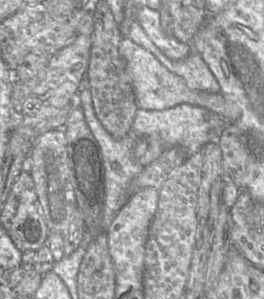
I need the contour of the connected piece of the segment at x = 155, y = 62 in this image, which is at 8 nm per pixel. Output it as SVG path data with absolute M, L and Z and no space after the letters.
M123 37L119 52L126 62L138 108L145 110L165 110L181 103L187 103L211 110L228 122L235 122L241 115L241 109L228 101L222 94L191 90L184 79L167 69L151 52L139 46L128 37Z

